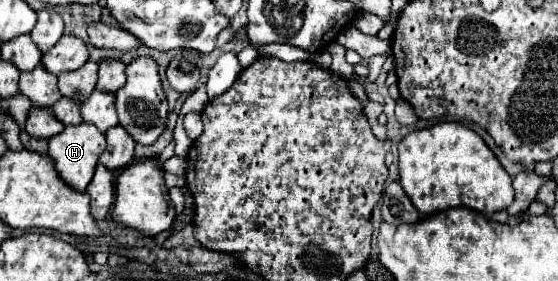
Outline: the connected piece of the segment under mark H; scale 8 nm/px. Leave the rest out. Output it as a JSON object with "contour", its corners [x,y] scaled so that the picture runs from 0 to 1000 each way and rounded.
{"contour":[[[143,438],[136,452],[115,452],[111,473],[97,480],[90,495],[90,523],[86,523],[86,552],[97,580],[97,601],[104,616],[104,630],[125,658],[125,673],[136,680],[151,680],[154,658],[165,644],[168,623],[168,594],[176,580],[176,559],[183,552],[183,537],[190,530],[190,495],[186,473],[179,473],[168,445],[161,438]]]}

